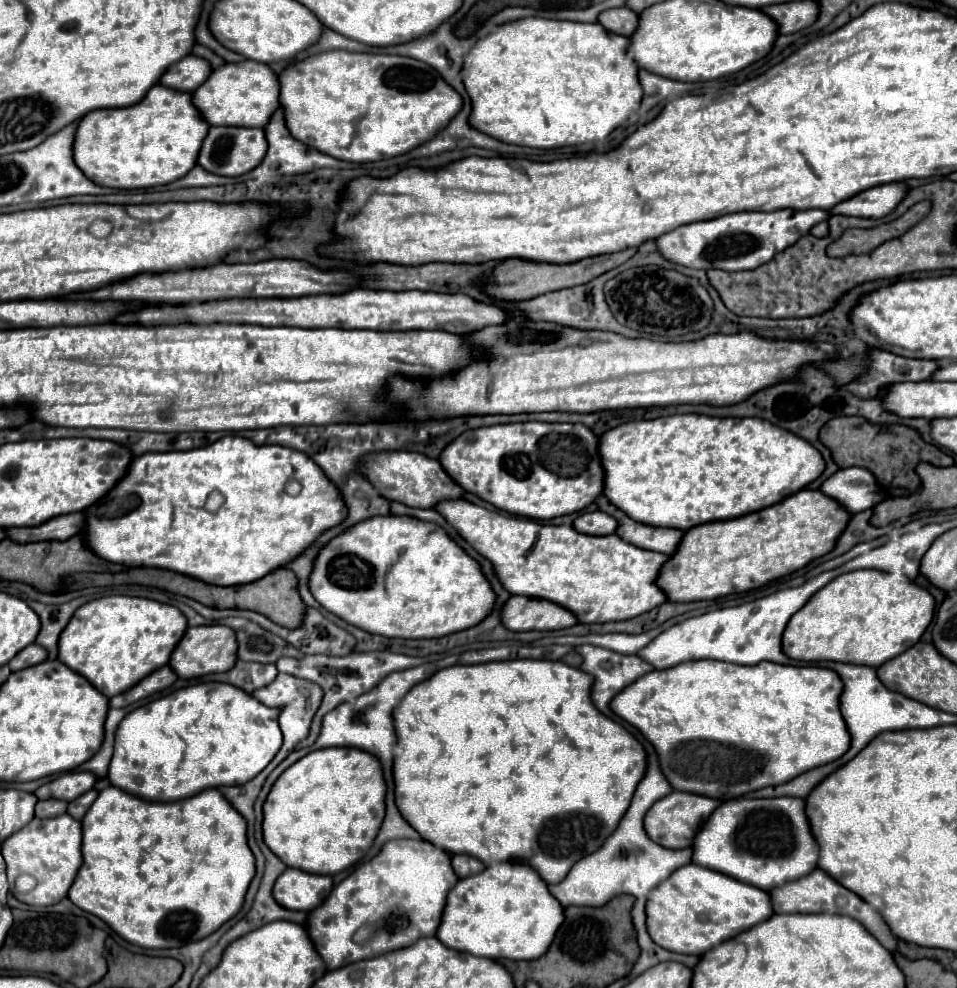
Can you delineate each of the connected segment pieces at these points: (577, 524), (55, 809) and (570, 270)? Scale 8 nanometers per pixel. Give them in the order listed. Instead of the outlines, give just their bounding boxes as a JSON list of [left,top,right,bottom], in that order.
[[573,511,617,535],[35,801,67,817],[487,247,637,301]]

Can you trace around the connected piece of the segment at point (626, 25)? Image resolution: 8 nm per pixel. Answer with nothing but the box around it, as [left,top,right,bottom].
[599,7,639,37]

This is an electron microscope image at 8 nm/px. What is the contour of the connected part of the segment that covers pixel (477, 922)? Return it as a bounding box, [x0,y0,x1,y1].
[437,861,563,961]

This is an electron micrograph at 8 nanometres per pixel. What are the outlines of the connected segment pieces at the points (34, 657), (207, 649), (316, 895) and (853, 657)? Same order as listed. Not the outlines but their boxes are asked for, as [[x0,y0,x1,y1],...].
[[9,643,47,671],[169,625,237,679],[273,867,333,911],[783,569,935,667]]

